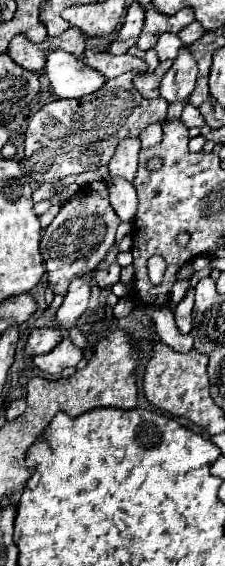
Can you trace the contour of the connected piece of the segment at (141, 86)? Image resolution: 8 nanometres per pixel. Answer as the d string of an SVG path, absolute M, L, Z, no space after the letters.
M163 61L159 63L159 67L153 71L153 73L147 73L147 75L135 75L133 79L133 85L135 89L145 97L145 99L155 99L159 97L159 85L161 85L161 79L163 75L169 71L171 67L171 61Z

